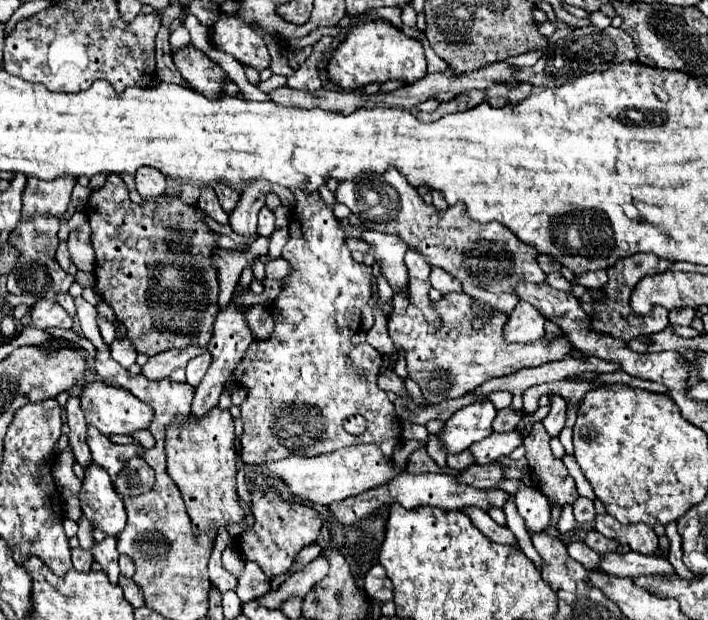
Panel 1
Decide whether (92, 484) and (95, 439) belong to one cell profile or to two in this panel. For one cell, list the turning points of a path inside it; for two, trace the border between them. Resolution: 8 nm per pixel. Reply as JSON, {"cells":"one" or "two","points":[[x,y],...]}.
{"cells":"two","points":[[92,460],[103,467],[103,469],[106,469],[107,473],[111,476],[112,482],[114,482]]}

